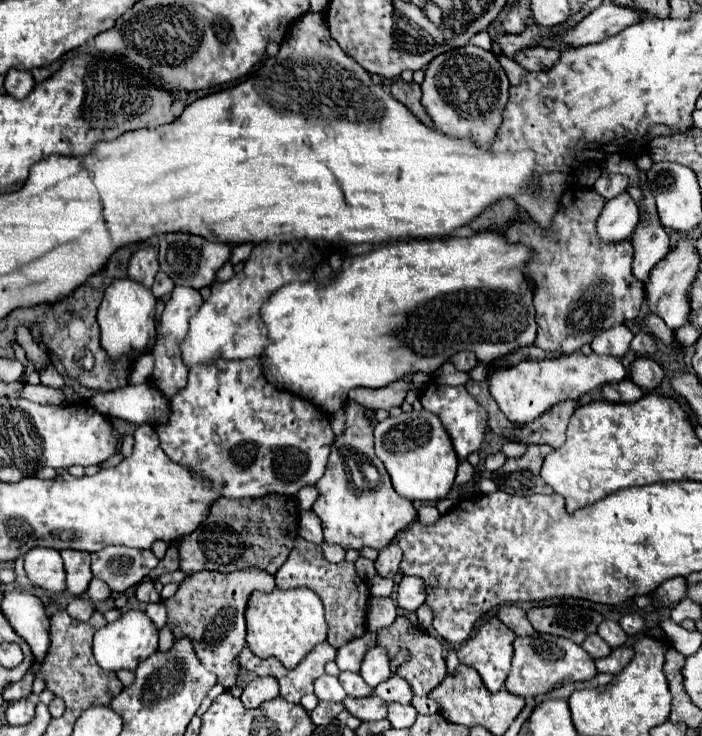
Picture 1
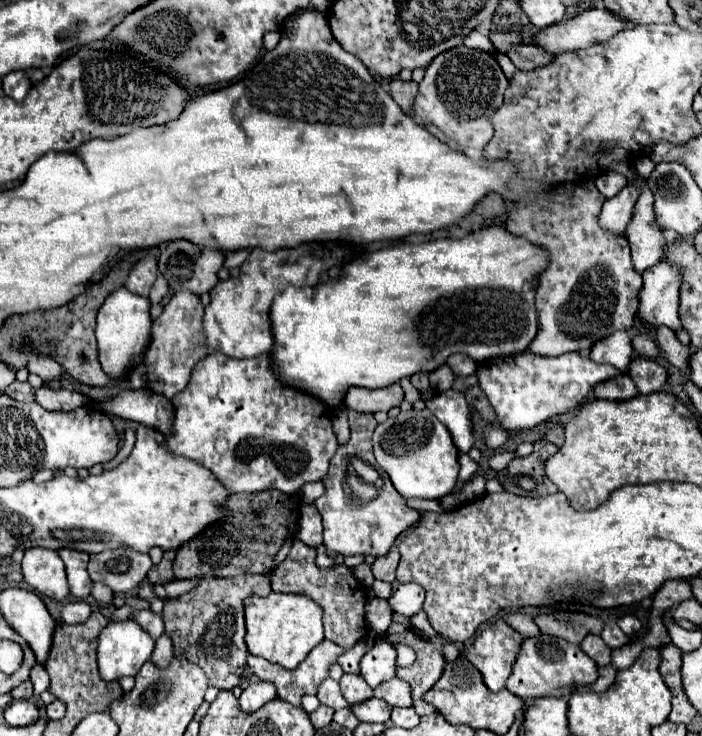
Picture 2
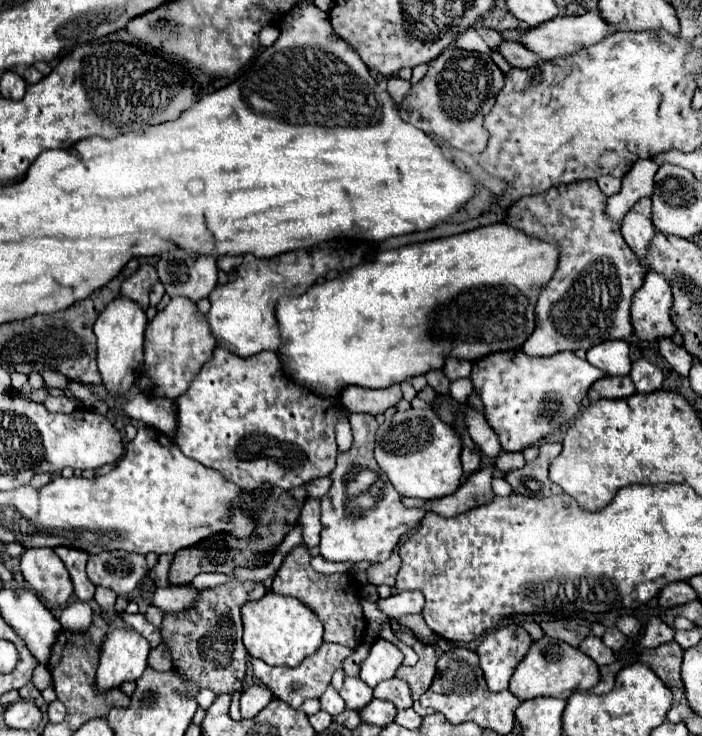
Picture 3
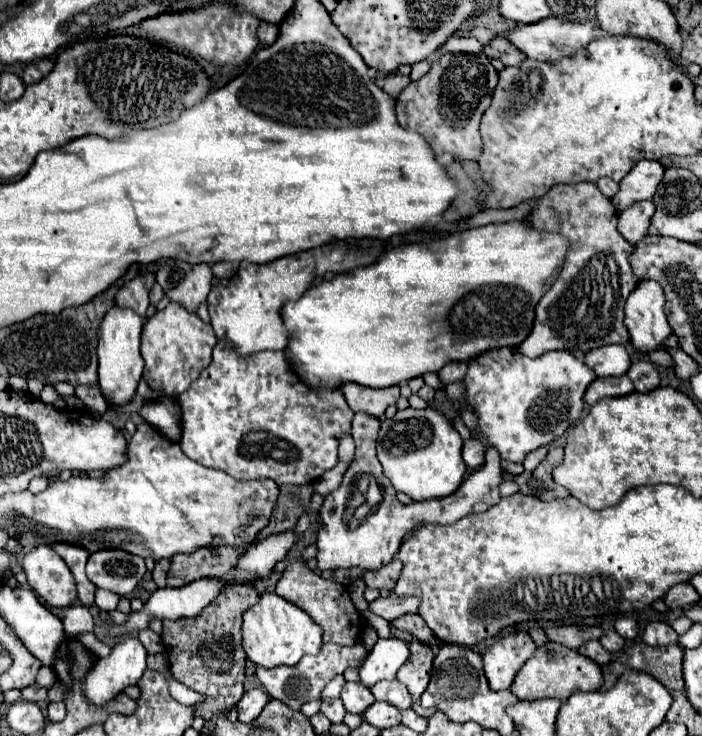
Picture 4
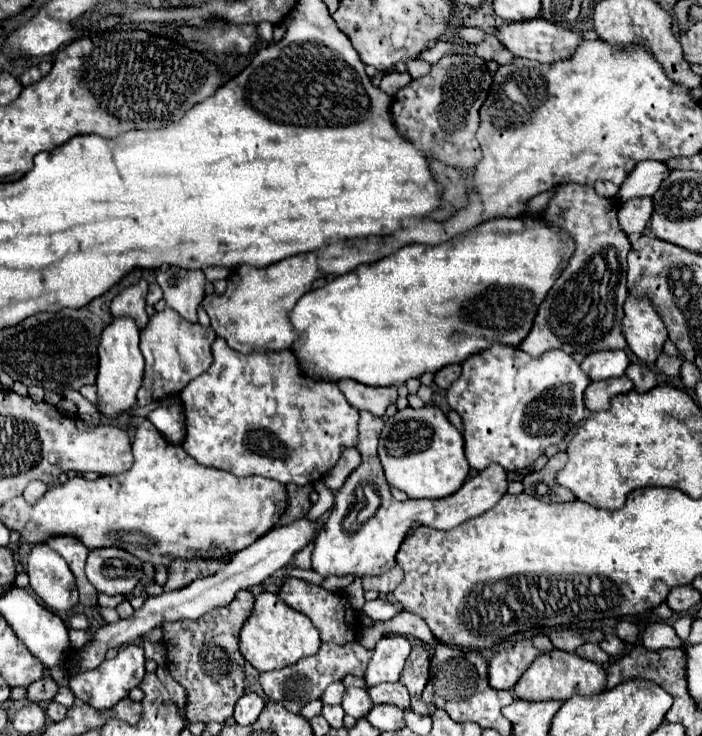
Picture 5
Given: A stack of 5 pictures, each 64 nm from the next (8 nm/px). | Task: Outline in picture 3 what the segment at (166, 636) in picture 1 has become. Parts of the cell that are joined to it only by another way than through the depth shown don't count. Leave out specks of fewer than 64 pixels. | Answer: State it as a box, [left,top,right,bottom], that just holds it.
[147,644,172,672]

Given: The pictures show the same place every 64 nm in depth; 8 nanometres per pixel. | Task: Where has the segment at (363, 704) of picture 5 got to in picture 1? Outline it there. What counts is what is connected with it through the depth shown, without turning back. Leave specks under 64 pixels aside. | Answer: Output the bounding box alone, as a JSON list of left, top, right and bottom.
[340,672,374,698]

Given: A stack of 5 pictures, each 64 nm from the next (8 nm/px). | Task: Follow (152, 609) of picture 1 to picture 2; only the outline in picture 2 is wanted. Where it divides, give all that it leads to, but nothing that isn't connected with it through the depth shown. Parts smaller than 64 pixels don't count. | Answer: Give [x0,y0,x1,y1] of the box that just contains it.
[132,610,164,640]

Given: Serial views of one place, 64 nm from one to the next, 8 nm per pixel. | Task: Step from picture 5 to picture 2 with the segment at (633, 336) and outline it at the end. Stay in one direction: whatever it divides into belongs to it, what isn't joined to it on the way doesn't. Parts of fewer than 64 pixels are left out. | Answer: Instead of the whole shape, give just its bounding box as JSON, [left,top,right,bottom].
[638,262,680,330]

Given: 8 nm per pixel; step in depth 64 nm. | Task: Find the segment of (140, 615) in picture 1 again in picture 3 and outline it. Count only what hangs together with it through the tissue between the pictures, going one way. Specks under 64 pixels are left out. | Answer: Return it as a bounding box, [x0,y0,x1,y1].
[96,628,150,692]

